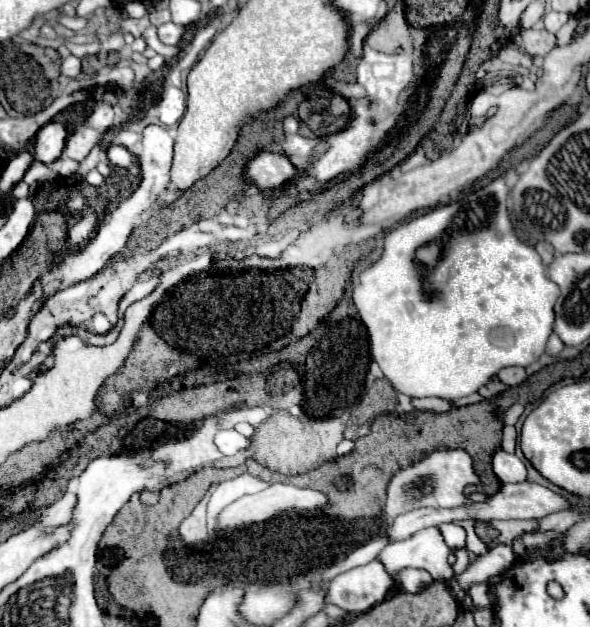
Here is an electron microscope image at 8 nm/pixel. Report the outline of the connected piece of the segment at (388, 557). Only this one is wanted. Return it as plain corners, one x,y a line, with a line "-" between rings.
438,526
424,528
414,532
410,538
402,542
388,544
378,558
384,562
390,576
394,576
402,568
422,568
434,580
450,580
454,576
452,566
446,562
452,550
442,538

